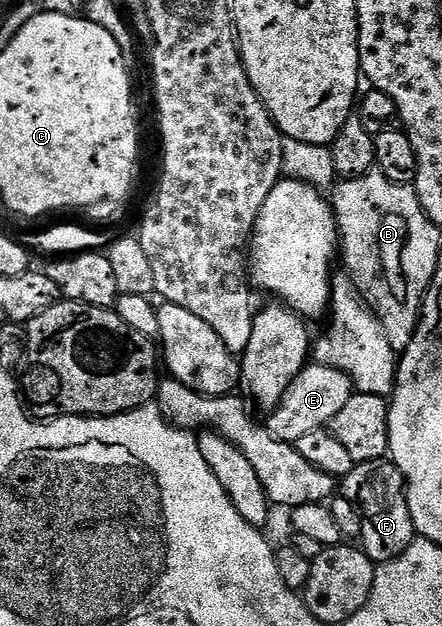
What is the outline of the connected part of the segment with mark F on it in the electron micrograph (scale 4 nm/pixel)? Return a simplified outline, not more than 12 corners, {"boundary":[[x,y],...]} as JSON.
{"boundary":[[388,458],[356,464],[339,491],[363,517],[373,564],[415,532],[405,478]]}

